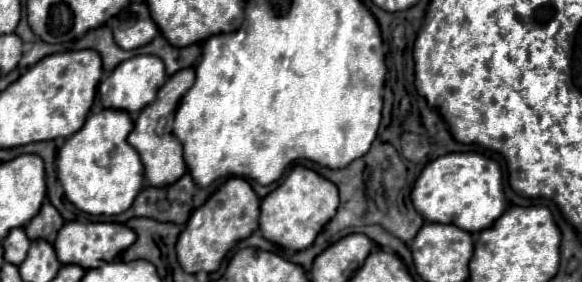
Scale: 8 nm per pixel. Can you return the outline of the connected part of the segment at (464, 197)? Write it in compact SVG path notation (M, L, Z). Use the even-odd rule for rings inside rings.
M451 152L429 162L411 192L413 206L425 222L455 224L467 232L481 232L507 208L499 164L479 152Z

